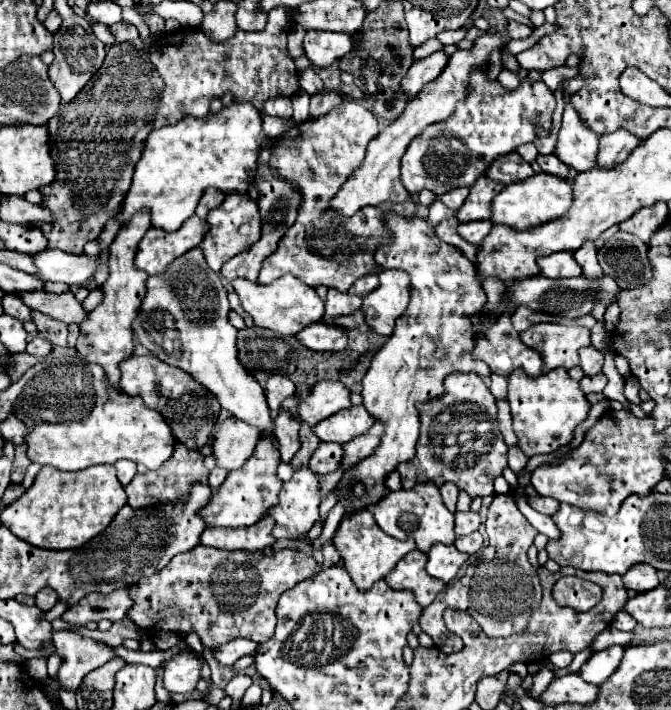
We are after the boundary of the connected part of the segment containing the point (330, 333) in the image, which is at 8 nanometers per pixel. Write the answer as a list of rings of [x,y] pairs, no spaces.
[[[314,322],[296,334],[296,338],[310,350],[316,352],[338,352],[348,344],[348,332],[336,330],[336,326],[324,326],[324,322]]]

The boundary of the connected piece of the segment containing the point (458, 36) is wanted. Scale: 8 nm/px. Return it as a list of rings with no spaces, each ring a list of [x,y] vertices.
[[[460,28],[458,30],[447,30],[437,35],[437,39],[443,46],[456,45],[465,38],[466,29]]]

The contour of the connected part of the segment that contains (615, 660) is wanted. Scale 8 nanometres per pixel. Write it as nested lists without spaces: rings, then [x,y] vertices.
[[[610,646],[606,650],[594,652],[586,660],[586,664],[578,670],[580,672],[580,678],[584,678],[586,682],[596,684],[596,686],[602,684],[618,668],[618,664],[622,660],[622,654],[624,654],[624,648],[622,646]]]

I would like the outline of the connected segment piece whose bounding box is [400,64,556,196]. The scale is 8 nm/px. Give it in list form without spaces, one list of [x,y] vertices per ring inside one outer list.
[[[480,66],[480,70],[472,70],[472,78],[468,80],[468,98],[456,104],[452,118],[444,122],[454,122],[454,134],[446,132],[446,124],[432,124],[428,130],[418,134],[406,154],[402,156],[400,180],[410,194],[418,194],[420,190],[432,190],[442,196],[450,190],[466,186],[470,188],[476,178],[486,174],[488,166],[504,154],[516,152],[520,144],[534,142],[538,138],[536,128],[544,128],[548,134],[552,130],[552,110],[556,106],[552,90],[542,80],[524,78],[516,88],[500,86],[498,80],[488,78],[488,66]]]

